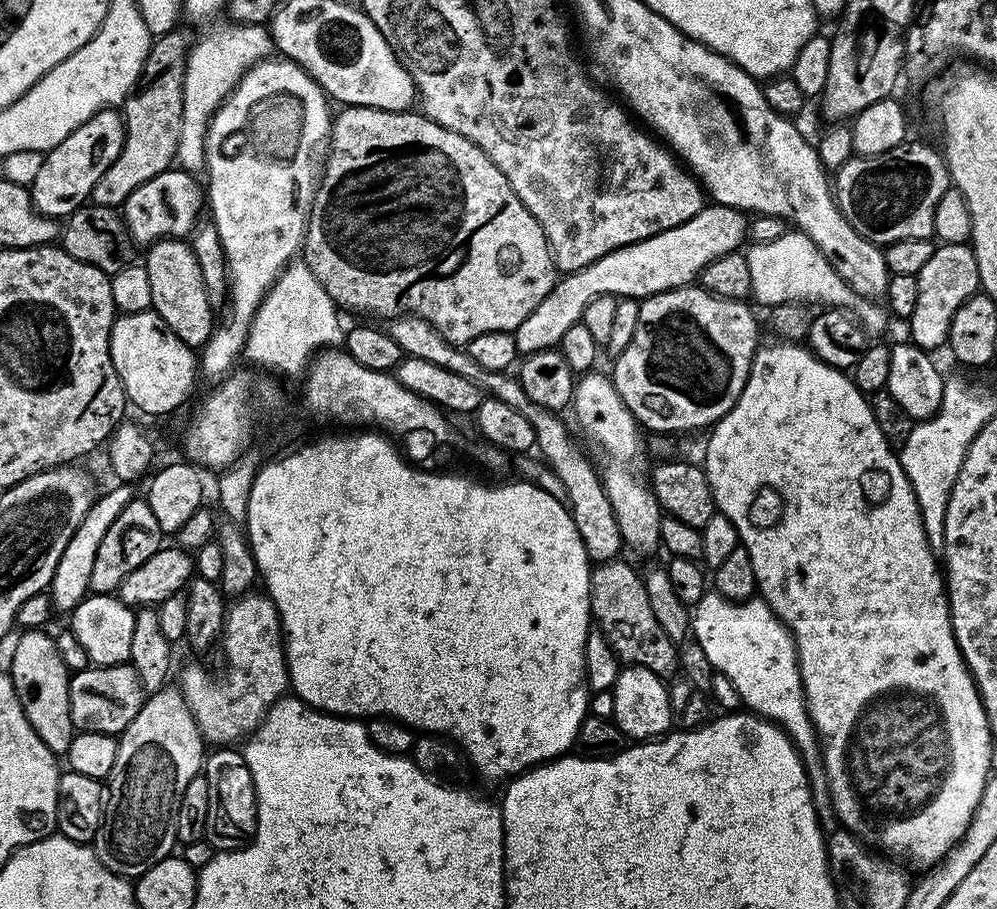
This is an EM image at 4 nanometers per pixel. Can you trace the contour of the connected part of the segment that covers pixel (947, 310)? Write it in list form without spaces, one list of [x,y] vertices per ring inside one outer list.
[[[940,244],[933,247],[926,266],[915,275],[918,282],[918,302],[914,305],[914,314],[907,317],[908,332],[911,343],[917,348],[933,350],[944,348],[948,342],[950,326],[958,306],[981,291],[978,262],[968,244]]]

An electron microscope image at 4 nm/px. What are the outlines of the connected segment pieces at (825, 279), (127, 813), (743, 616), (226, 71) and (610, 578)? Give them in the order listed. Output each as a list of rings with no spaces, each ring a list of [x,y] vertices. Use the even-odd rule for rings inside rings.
[[[790,230],[780,238],[770,243],[753,243],[751,249],[745,251],[745,256],[750,269],[752,296],[765,307],[771,308],[788,302],[815,303],[821,300],[824,306],[848,306],[854,300],[852,287],[826,262],[826,258],[814,246],[814,242],[799,230]]]
[[[153,692],[121,731],[114,766],[106,777],[103,822],[92,849],[116,875],[135,878],[173,853],[177,843],[177,810],[189,782],[201,773],[206,741],[183,695]]]
[[[708,590],[694,606],[690,616],[690,632],[702,646],[713,669],[726,674],[726,678],[734,682],[734,690],[738,690],[741,701],[755,715],[771,720],[784,729],[796,753],[804,761],[804,773],[813,797],[823,797],[828,775],[824,769],[824,757],[820,754],[816,728],[804,698],[796,643],[792,641],[792,633],[787,626],[780,622],[762,598],[737,602],[725,600],[719,592]]]
[[[231,22],[225,25],[225,28],[216,28],[213,32],[206,33],[201,40],[197,39],[188,50],[184,93],[182,94],[182,138],[178,138],[178,150],[176,151],[179,167],[188,173],[196,174],[204,168],[204,135],[208,133],[208,121],[212,119],[212,115],[224,103],[225,98],[232,94],[232,89],[242,79],[245,72],[253,64],[259,64],[274,48],[269,29],[265,25]]]
[[[615,558],[604,563],[597,563],[592,568],[592,620],[595,627],[606,638],[606,642],[614,650],[616,659],[628,666],[645,668],[662,678],[672,678],[678,672],[677,645],[658,626],[658,618],[654,618],[654,610],[650,606],[650,598],[646,594],[643,575],[635,572],[623,558]]]

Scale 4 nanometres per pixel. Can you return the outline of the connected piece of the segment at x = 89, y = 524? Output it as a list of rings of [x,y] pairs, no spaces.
[[[120,482],[115,485],[104,497],[93,499],[89,512],[85,515],[84,521],[73,531],[73,534],[62,554],[57,568],[54,571],[53,578],[50,581],[50,599],[51,605],[58,611],[64,611],[64,614],[71,613],[73,609],[81,603],[90,590],[89,582],[91,571],[94,568],[95,555],[98,552],[99,543],[102,538],[106,538],[106,530],[118,518],[118,514],[129,511],[132,500],[133,485],[128,482]]]

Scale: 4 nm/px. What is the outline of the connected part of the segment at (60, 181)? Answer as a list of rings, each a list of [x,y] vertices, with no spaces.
[[[115,107],[102,108],[94,113],[88,121],[74,134],[62,138],[58,146],[43,153],[40,169],[30,183],[32,204],[36,211],[44,216],[67,218],[86,204],[91,197],[98,178],[114,166],[118,154],[122,154],[124,145],[124,117]]]

